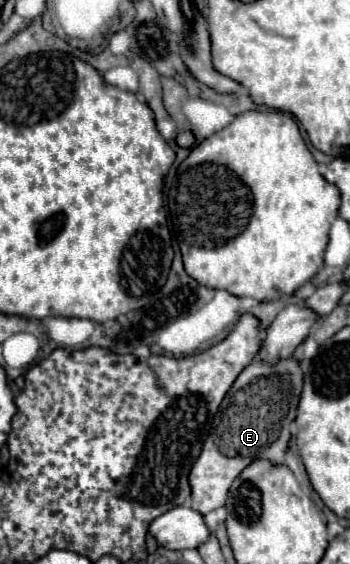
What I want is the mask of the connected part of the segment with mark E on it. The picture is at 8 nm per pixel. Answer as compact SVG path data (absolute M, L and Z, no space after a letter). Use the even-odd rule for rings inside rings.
M293 356L281 358L275 364L267 364L265 360L257 358L237 376L235 384L221 402L215 426L203 442L201 454L193 464L193 470L189 470L189 506L193 510L207 514L225 506L233 478L237 478L237 474L241 474L241 470L249 466L249 462L257 458L265 458L273 464L285 462L285 452L291 440L291 424L295 420L301 388L303 370Z

